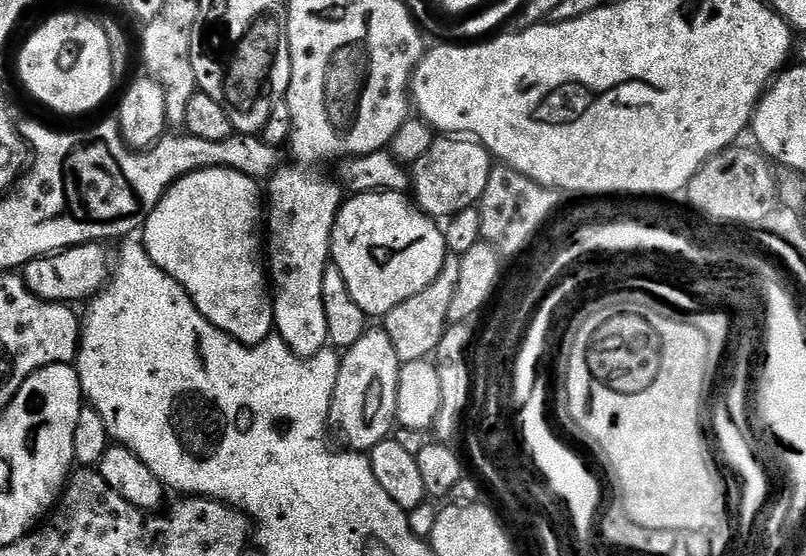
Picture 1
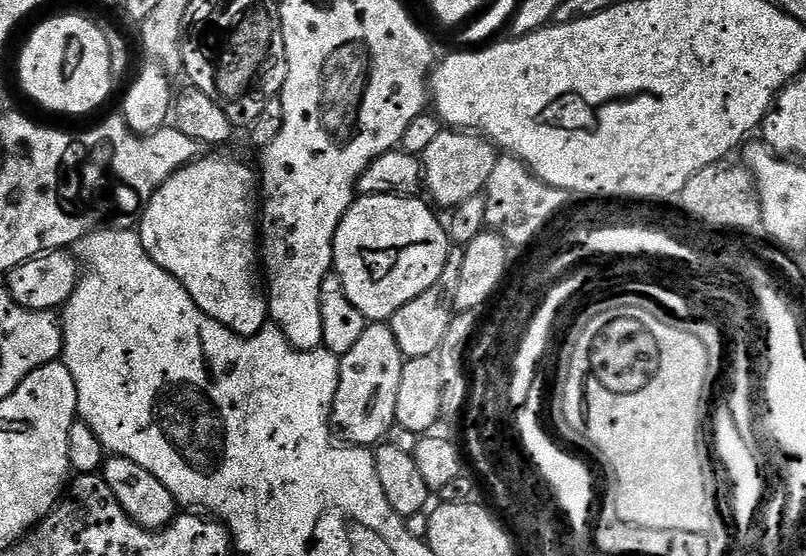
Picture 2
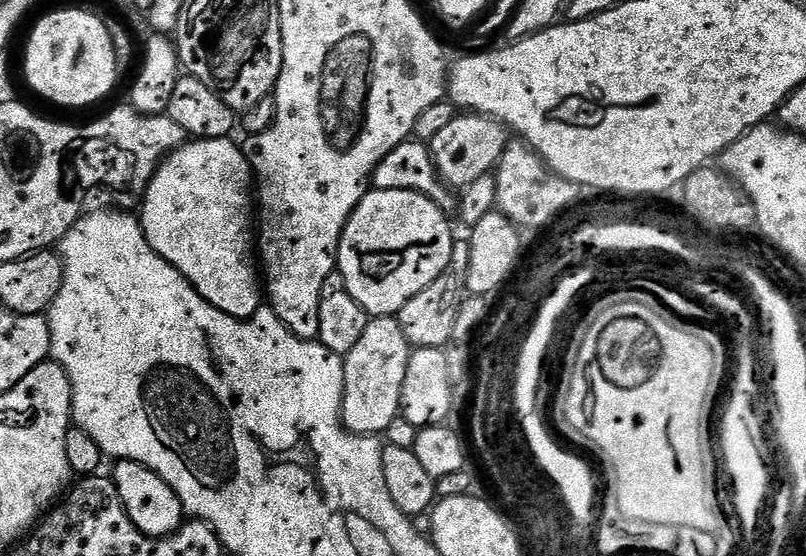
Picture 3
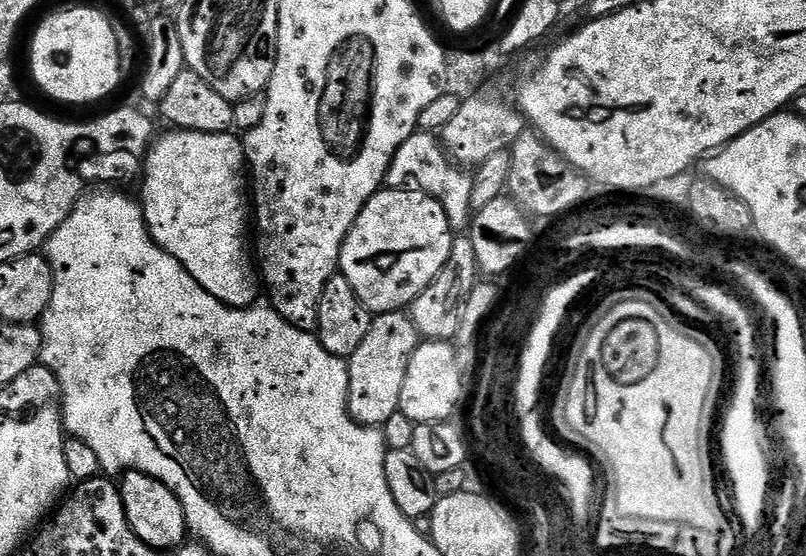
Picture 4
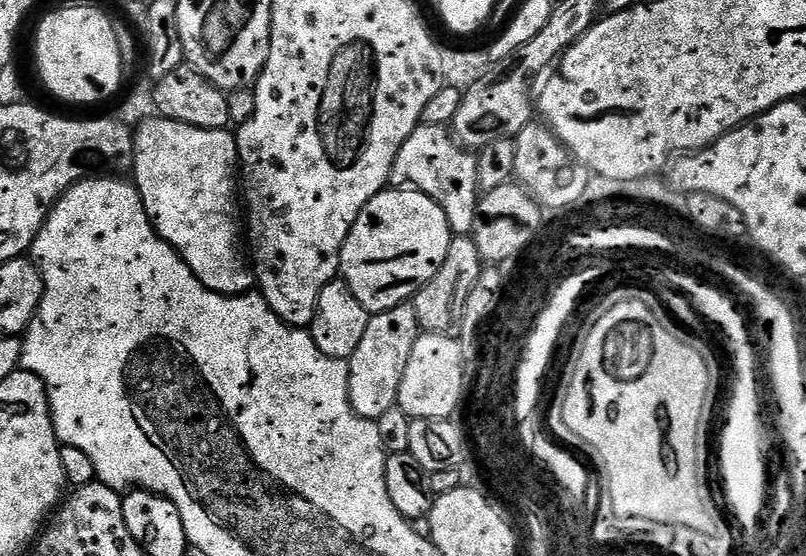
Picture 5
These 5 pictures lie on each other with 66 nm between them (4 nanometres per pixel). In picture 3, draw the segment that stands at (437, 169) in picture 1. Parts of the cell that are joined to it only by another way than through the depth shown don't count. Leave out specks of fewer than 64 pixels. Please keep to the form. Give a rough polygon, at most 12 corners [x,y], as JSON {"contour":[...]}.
{"contour":[[458,114],[430,141],[440,179],[463,190],[510,143],[490,116]]}

